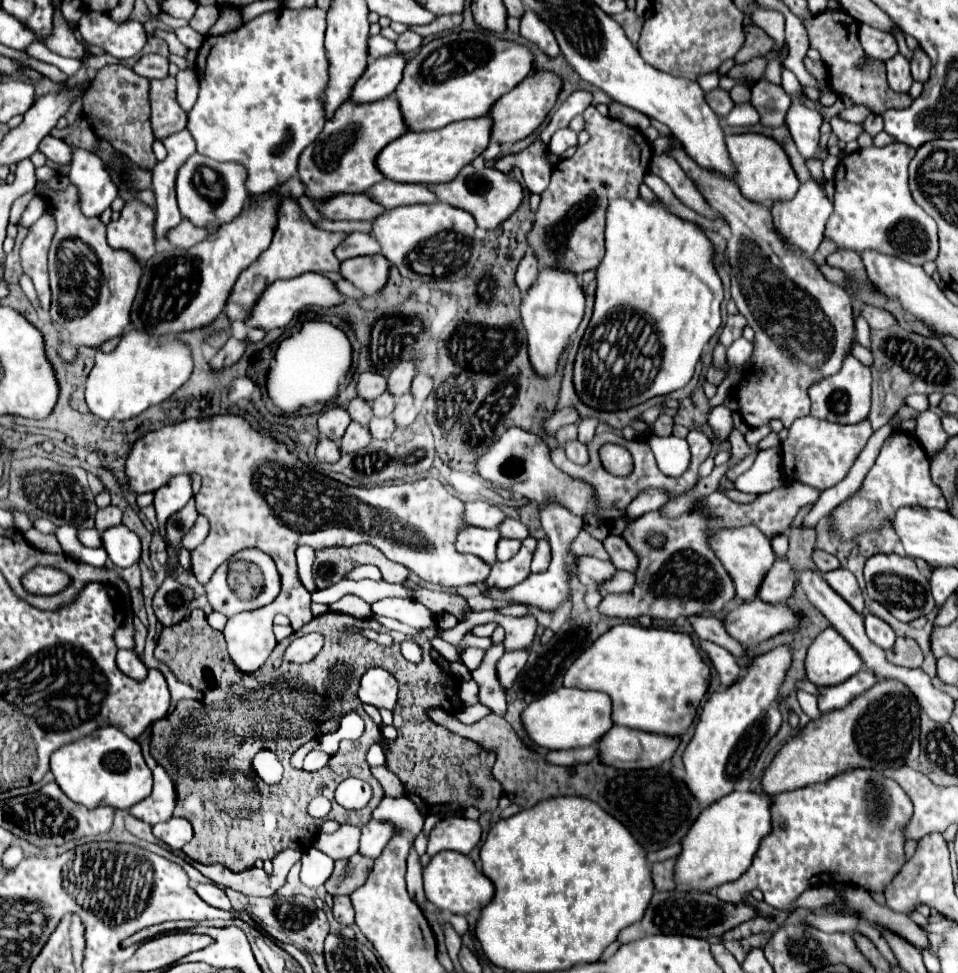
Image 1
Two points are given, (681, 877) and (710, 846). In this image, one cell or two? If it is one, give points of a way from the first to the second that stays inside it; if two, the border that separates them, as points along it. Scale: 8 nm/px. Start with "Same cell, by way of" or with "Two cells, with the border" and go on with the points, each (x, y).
Same cell, by way of (691, 860)

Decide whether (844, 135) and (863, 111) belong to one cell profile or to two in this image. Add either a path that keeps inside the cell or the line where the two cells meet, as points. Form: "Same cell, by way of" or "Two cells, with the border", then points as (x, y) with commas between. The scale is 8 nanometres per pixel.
Two cells, with the border (838, 115), (841, 119), (844, 119), (845, 121), (863, 124)

